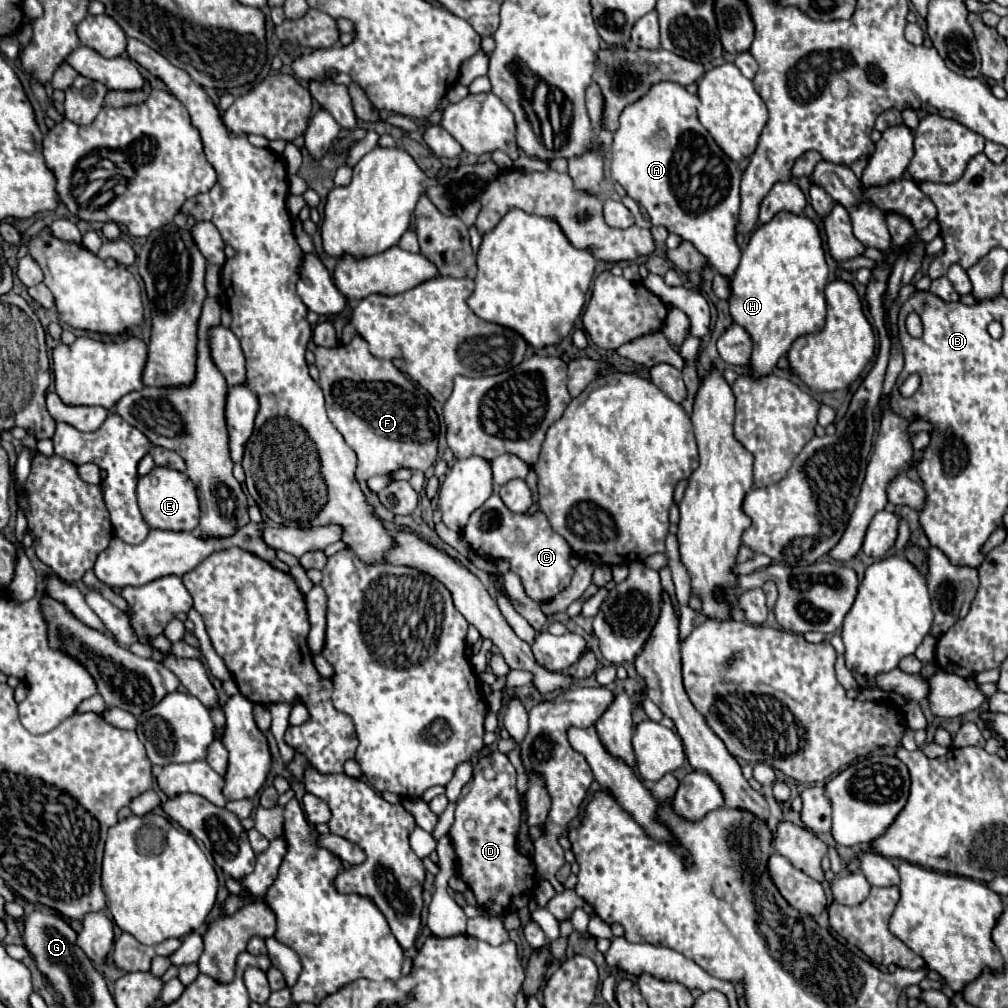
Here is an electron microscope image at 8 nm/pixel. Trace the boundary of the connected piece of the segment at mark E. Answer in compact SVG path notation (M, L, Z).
M155 467L149 475L139 479L137 503L143 519L151 529L167 531L193 531L199 525L199 501L191 479L169 467Z

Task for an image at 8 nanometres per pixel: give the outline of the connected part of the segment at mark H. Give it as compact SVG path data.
M779 211L769 223L761 225L749 239L739 269L733 277L733 293L729 299L731 317L753 339L751 369L755 377L775 369L791 343L805 333L821 331L825 319L825 285L827 261L823 239L817 225L803 215Z

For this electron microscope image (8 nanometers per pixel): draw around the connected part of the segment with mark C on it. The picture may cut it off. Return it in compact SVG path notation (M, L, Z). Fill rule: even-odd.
M493 493L467 521L463 527L463 539L471 545L471 549L489 561L505 559L509 561L509 569L521 577L523 589L527 597L537 603L547 603L565 587L569 587L573 577L573 567L569 563L573 551L569 543L551 529L547 517L541 511L531 515L513 513L505 507L499 493Z

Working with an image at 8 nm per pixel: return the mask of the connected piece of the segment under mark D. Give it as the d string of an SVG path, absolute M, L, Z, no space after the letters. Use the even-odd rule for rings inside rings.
M493 751L477 761L473 767L471 781L461 789L455 809L455 823L449 829L449 837L457 855L459 877L467 883L477 899L477 907L483 911L481 917L467 921L467 935L499 945L509 941L509 933L503 927L503 915L509 911L515 895L525 895L535 887L535 869L529 857L517 851L517 833L521 825L521 801L515 787L515 767L507 755ZM483 771L495 771L495 777L487 781Z

